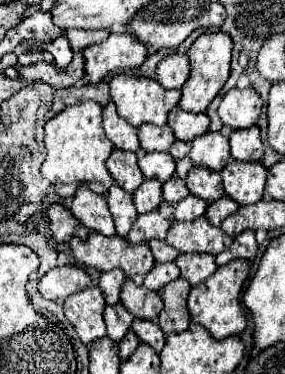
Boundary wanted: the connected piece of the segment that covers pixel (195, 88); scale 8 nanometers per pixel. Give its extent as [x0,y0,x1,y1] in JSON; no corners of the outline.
[180,33,232,113]

